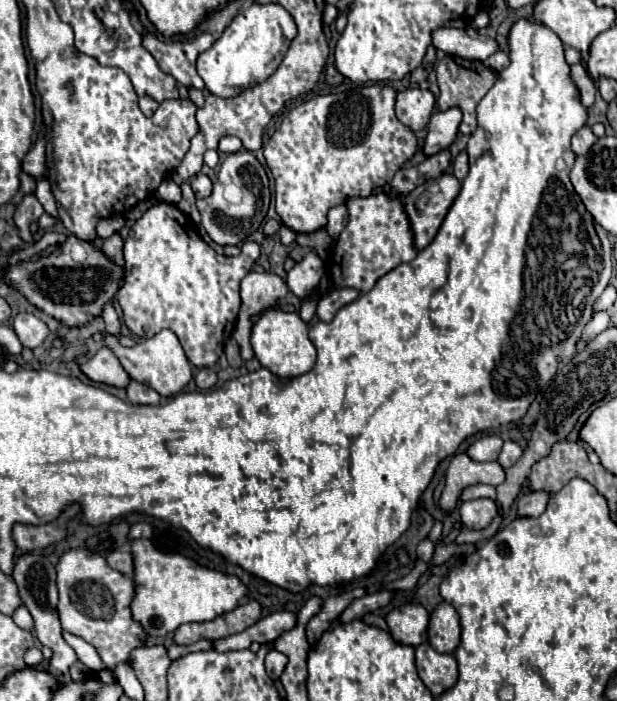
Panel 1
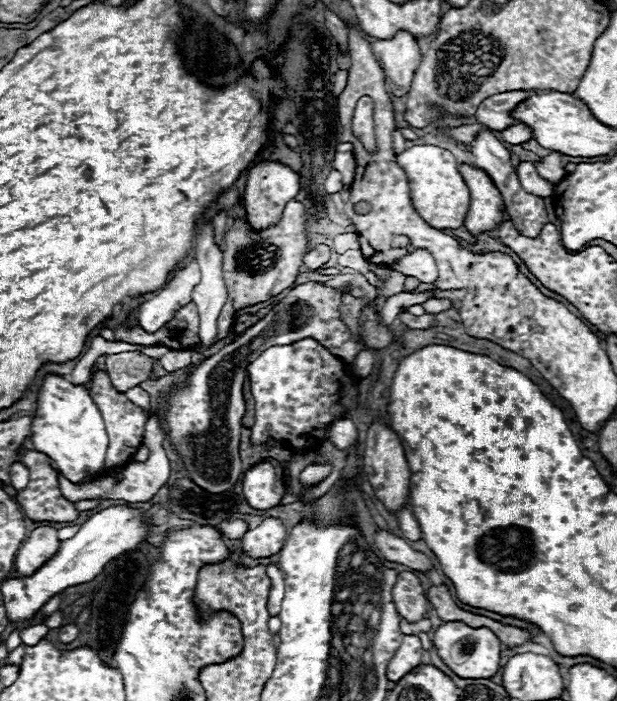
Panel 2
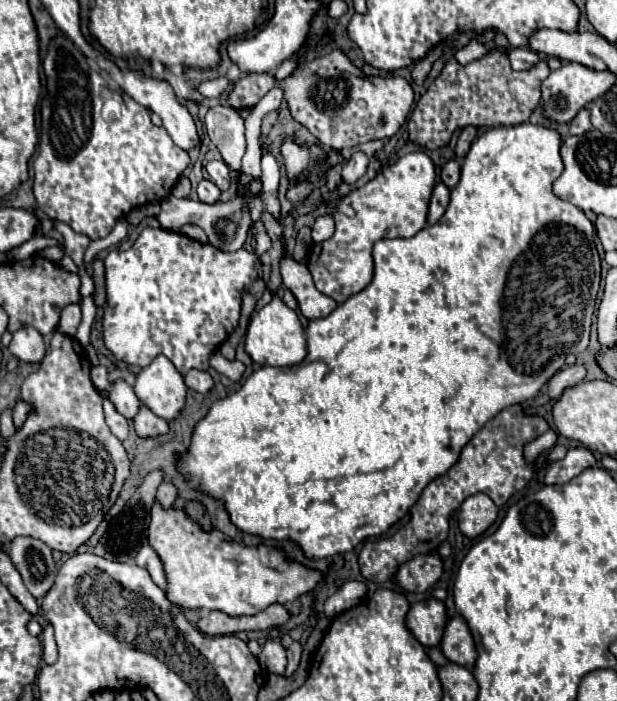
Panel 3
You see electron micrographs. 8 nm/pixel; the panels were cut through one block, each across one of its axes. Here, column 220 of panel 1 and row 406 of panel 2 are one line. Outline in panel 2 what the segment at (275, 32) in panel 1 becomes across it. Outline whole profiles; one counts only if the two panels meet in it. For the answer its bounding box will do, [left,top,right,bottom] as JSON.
[30,374,108,484]

